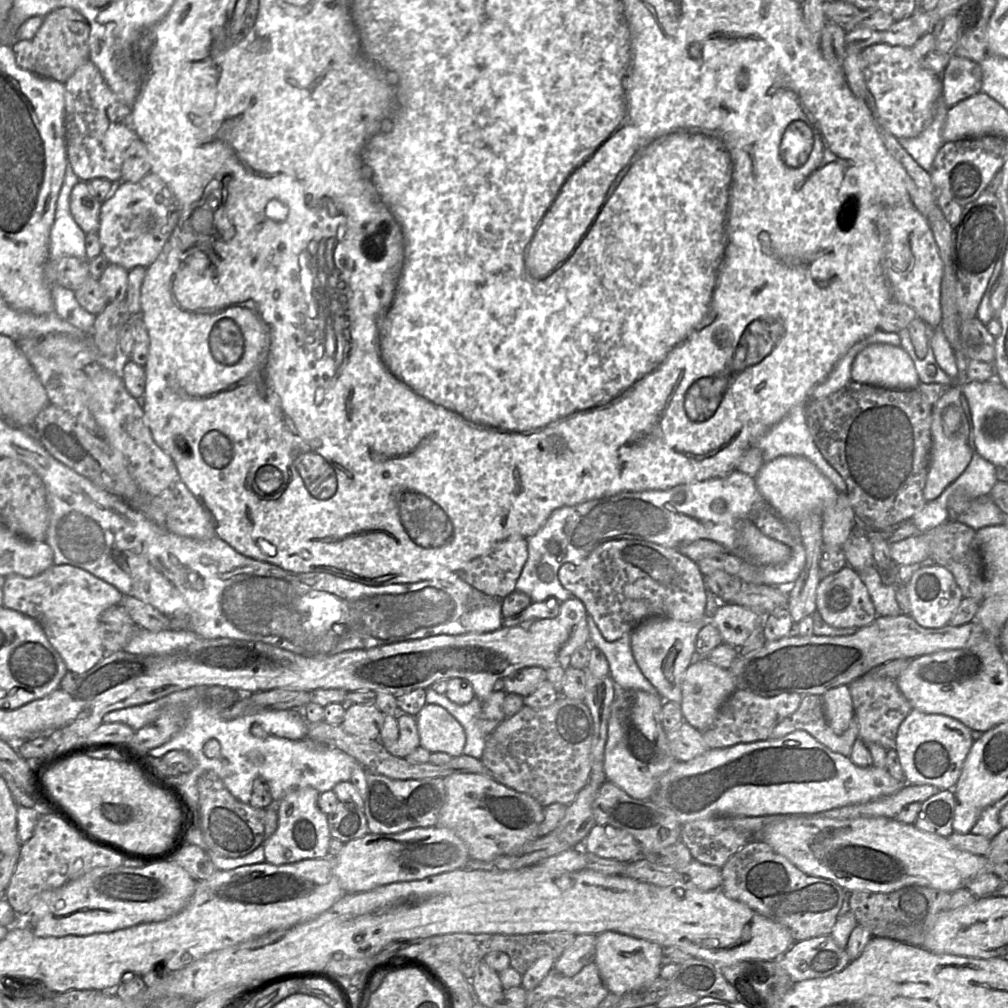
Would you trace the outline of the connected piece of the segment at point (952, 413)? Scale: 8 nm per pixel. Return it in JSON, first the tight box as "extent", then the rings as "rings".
{"extent":[924,386,973,502],"rings":[[[953,386],[935,404],[932,412],[932,447],[924,487],[926,502],[936,499],[968,467],[973,450],[968,441],[968,420],[961,406],[961,386]]]}

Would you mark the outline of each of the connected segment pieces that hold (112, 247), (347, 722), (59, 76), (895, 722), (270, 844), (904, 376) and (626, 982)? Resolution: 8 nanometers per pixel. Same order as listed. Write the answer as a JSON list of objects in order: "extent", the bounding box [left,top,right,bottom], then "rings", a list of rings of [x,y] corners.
[{"extent":[97,173,180,270],"rings":[[[148,173],[137,182],[115,183],[111,196],[102,203],[97,236],[101,254],[109,264],[117,264],[126,270],[150,266],[161,254],[164,245],[178,224],[180,205],[173,192],[156,174]]]},{"extent":[341,704,385,740],"rings":[[[346,704],[341,724],[352,736],[364,740],[379,740],[385,715],[373,705]]]},{"extent":[11,7,90,83],"rings":[[[70,7],[57,8],[44,17],[36,35],[11,46],[17,65],[37,76],[65,83],[89,60],[90,26],[87,19]]]},{"extent":[848,674,912,751],"rings":[[[864,674],[853,680],[848,687],[854,707],[854,718],[859,726],[858,737],[865,744],[879,744],[886,751],[895,749],[898,728],[912,709],[909,701],[898,688],[895,679],[871,677]]]},{"extent":[263,787,331,865],"rings":[[[312,787],[289,791],[277,803],[278,826],[263,842],[265,862],[273,865],[291,864],[304,859],[321,859],[328,856],[331,833],[328,817],[318,807],[319,792]]]},{"extent":[851,343,919,390],"rings":[[[875,343],[857,354],[851,380],[888,389],[908,390],[919,383],[914,362],[901,346]]]},{"extent":[596,931,663,994],"rings":[[[606,931],[596,936],[596,963],[603,983],[614,994],[624,994],[649,985],[660,976],[663,947],[626,934]]]}]

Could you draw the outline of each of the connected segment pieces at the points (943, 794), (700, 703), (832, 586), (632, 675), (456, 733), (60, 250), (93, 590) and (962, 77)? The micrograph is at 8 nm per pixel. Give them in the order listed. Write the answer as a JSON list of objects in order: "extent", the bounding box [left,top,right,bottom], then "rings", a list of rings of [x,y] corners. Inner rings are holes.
[{"extent":[913,790,955,837],"rings":[[[939,790],[924,802],[913,823],[919,830],[941,837],[948,837],[952,832],[955,811],[955,796],[952,790]]]},{"extent":[679,659,735,732],"rings":[[[694,659],[685,670],[681,684],[682,699],[679,707],[684,721],[704,732],[713,724],[720,707],[735,689],[729,670],[720,668],[706,659]]]},{"extent":[816,566,877,628],"rings":[[[849,566],[822,578],[816,591],[816,612],[835,628],[862,628],[877,618],[874,605],[866,585],[859,574]]]},{"extent":[586,614,657,694],"rings":[[[587,614],[586,621],[589,627],[589,644],[600,649],[606,656],[609,676],[616,687],[657,694],[655,687],[643,675],[634,659],[630,633],[610,642],[603,637],[591,615]]]},{"extent":[415,704,466,754],"rings":[[[427,704],[415,716],[420,746],[430,753],[462,754],[466,734],[462,725],[443,707]]]},{"extent":[49,164,86,260],"rings":[[[68,164],[56,202],[56,210],[49,235],[49,260],[73,256],[86,259],[86,233],[79,227],[70,212],[70,194],[80,181]]]},{"extent":[3,564,124,675],"rings":[[[53,564],[41,574],[26,578],[17,574],[5,577],[3,606],[33,618],[43,629],[48,641],[63,659],[70,672],[83,675],[92,669],[105,656],[100,617],[109,607],[121,604],[124,596],[113,585],[91,573],[67,564]]]},{"extent":[941,56,982,108],"rings":[[[952,56],[941,74],[942,97],[950,108],[981,91],[982,72],[979,63]]]}]

